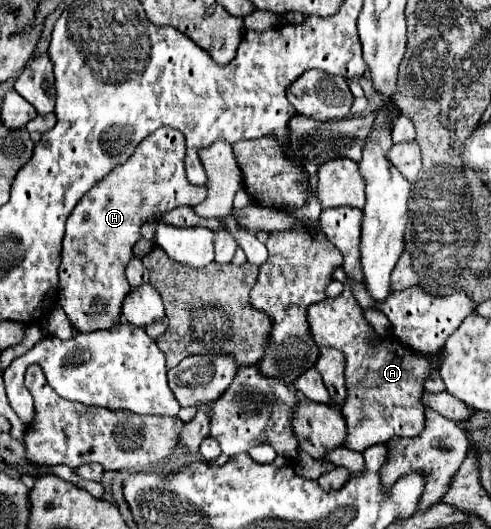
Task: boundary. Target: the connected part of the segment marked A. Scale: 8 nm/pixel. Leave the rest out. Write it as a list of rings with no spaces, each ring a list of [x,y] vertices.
[[[345,284],[345,290],[337,298],[325,298],[313,306],[309,306],[307,312],[309,328],[313,332],[313,340],[319,348],[331,346],[337,348],[345,354],[347,358],[347,368],[345,368],[345,386],[347,386],[347,396],[341,406],[341,414],[347,422],[347,436],[345,436],[345,448],[363,452],[365,448],[381,442],[389,442],[393,436],[417,436],[423,430],[423,404],[421,404],[421,394],[423,394],[423,382],[425,376],[431,372],[431,368],[439,366],[441,356],[423,356],[407,346],[403,346],[399,340],[393,336],[387,338],[373,338],[375,330],[373,326],[363,318],[363,312],[357,304],[357,300],[351,294],[351,286]]]

